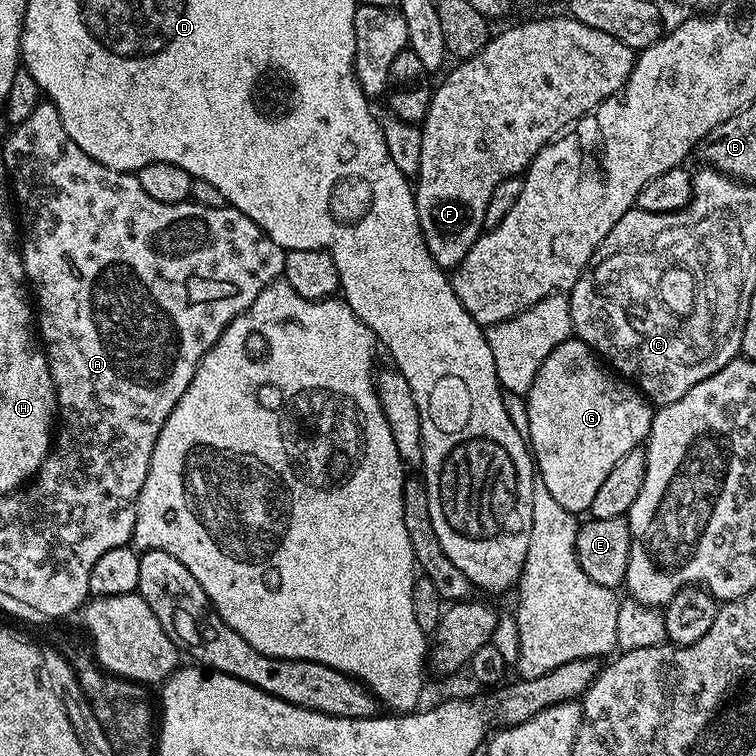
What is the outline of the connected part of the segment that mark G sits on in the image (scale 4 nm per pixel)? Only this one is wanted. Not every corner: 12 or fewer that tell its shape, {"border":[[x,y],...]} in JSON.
{"border":[[586,342],[526,393],[539,483],[587,513],[654,408]]}

